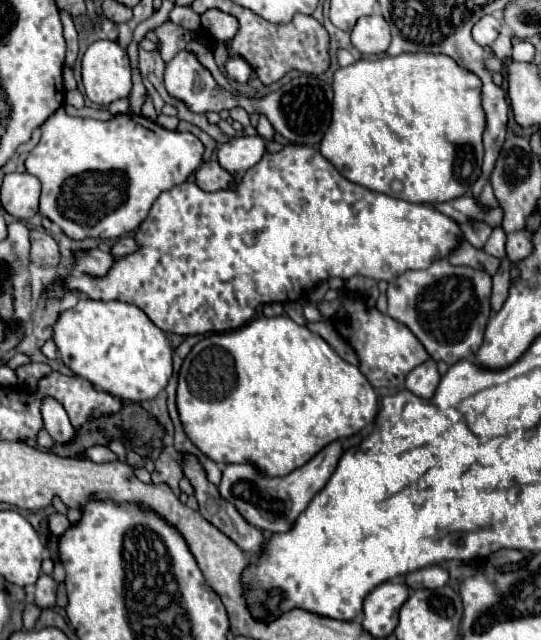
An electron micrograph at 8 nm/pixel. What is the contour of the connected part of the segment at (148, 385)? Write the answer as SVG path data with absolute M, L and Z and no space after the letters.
M91 298L77 302L75 308L59 316L53 340L61 360L73 370L73 374L121 400L151 400L171 378L173 348L169 338L143 310L127 302L103 302Z

